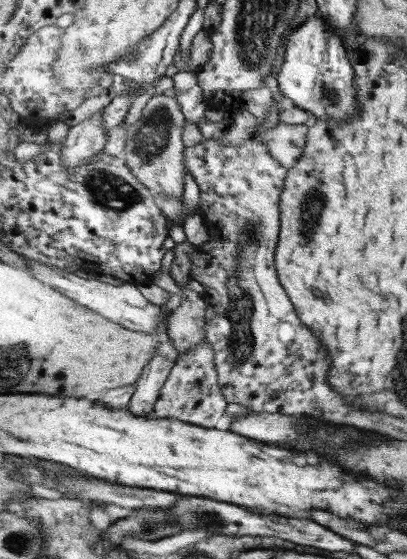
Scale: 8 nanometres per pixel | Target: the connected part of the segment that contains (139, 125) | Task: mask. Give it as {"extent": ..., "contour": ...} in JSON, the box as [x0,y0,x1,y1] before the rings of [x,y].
{"extent":[121,90,187,196],"contour":[[[172,90],[152,96],[142,111],[142,116],[130,127],[127,148],[121,153],[133,174],[153,193],[182,196],[185,189],[185,143],[183,131],[187,125],[183,109],[178,104],[178,93]]]}

